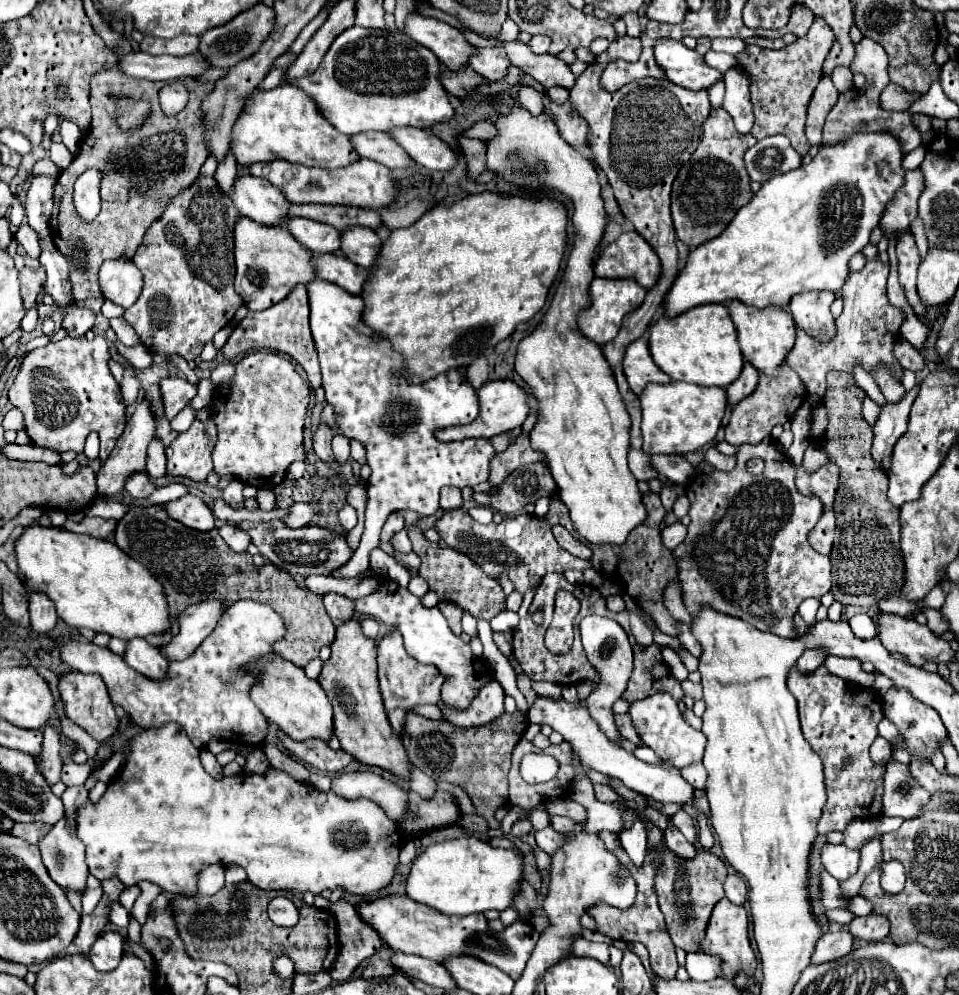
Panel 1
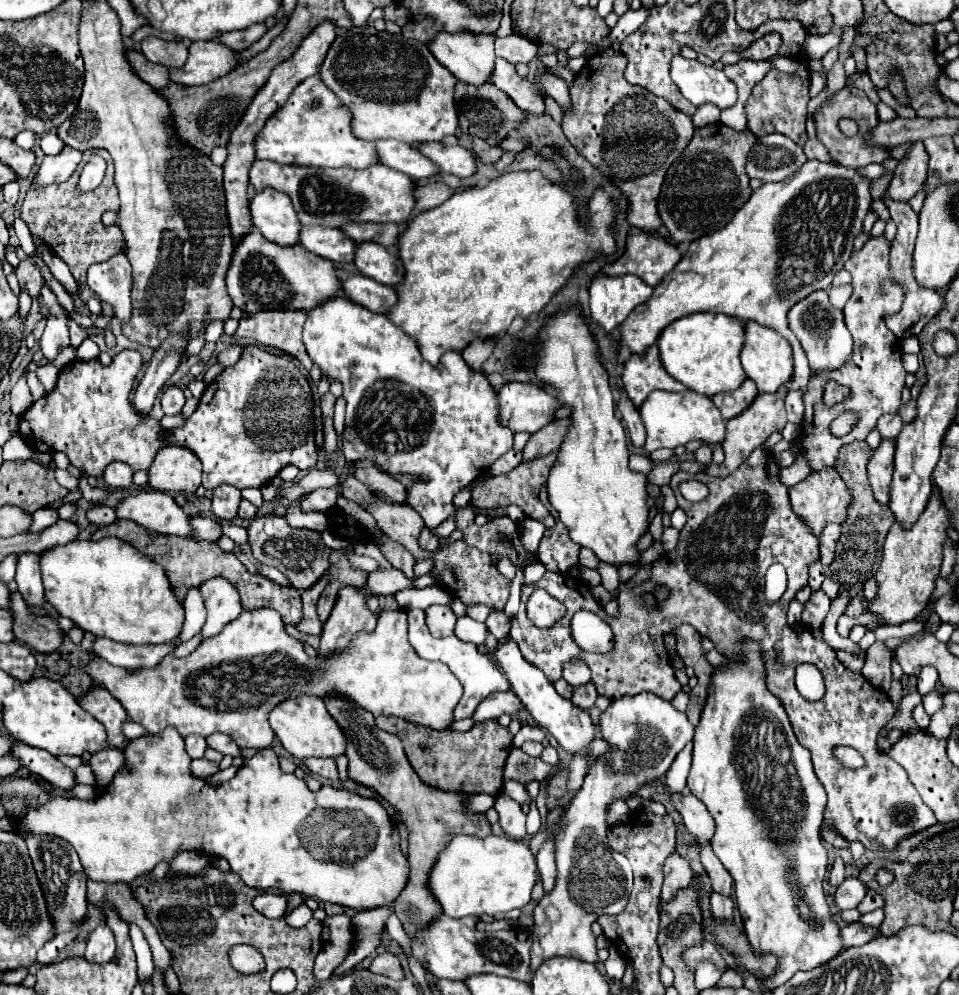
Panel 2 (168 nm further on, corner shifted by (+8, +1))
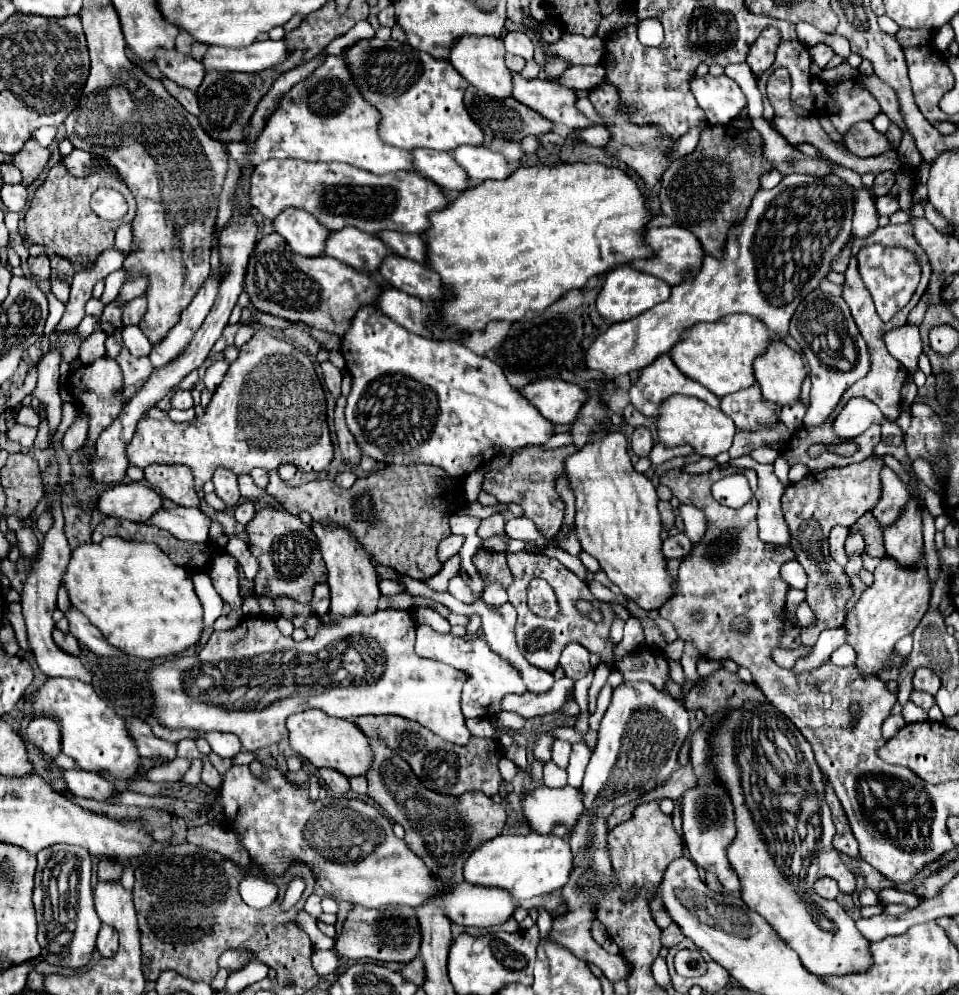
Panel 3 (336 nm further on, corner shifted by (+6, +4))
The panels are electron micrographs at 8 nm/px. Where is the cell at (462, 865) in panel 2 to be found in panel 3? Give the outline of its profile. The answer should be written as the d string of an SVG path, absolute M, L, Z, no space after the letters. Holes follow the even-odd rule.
M501 834L475 846L475 850L463 864L463 876L465 882L469 884L503 888L511 894L511 898L527 900L563 888L571 868L573 868L573 854L569 850L569 844L561 838L543 834L527 834L527 836Z

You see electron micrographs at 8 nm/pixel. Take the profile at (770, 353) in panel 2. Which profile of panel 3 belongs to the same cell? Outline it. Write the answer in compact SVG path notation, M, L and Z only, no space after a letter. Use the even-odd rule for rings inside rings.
M773 338L761 358L753 362L753 370L763 398L775 402L777 406L799 400L801 384L807 374L805 362L783 340Z

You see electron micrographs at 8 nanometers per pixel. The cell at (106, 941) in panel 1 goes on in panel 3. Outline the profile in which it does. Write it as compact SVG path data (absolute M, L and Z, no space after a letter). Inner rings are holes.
M103 924L101 930L99 930L99 936L97 936L97 952L103 958L111 958L111 956L115 956L117 946L119 946L117 930L111 928L111 926L107 926L107 924Z

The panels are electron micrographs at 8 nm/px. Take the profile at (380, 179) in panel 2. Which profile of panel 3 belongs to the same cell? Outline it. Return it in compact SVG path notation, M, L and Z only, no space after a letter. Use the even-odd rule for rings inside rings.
M267 160L255 166L251 178L251 204L265 216L275 218L283 208L295 206L313 214L327 230L353 226L375 234L379 230L399 230L421 234L429 228L427 216L447 206L441 188L417 172L393 172L375 176L351 164L339 162L299 162Z

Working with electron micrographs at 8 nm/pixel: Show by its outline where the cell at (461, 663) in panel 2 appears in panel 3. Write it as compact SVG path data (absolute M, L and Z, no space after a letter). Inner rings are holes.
M419 624L415 650L421 658L439 660L467 674L467 682L463 686L463 700L461 700L461 710L465 718L493 718L493 714L499 712L499 704L505 694L525 692L525 684L519 672L511 664L503 662L495 652L491 652L485 640L465 640L453 634L439 634L433 628Z

